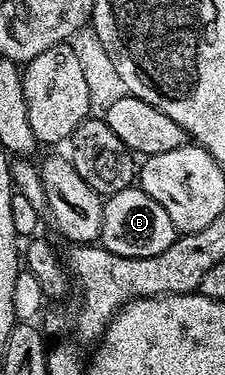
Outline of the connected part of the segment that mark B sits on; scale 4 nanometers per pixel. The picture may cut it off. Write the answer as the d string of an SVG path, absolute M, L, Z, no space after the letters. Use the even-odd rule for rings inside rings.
M138 186L119 190L104 200L99 243L110 250L110 254L118 254L122 258L150 258L170 250L177 235L174 222L170 222L170 214L166 214L166 210L162 210L162 206Z

